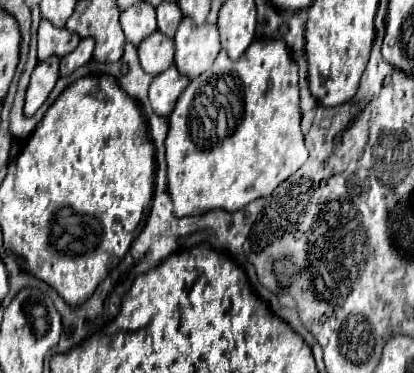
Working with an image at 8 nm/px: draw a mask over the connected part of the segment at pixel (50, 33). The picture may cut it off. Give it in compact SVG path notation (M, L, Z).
M42 18L38 28L38 60L42 62L54 54L62 58L70 54L78 46L78 42L80 42L80 36L76 32L70 32L68 28L56 28Z

